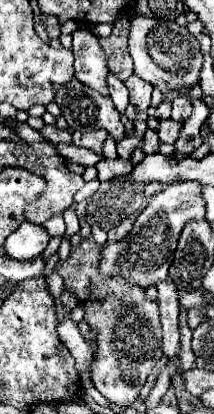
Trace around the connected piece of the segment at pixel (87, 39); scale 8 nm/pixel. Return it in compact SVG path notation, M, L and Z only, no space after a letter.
M76 29L72 33L72 37L74 37L72 51L76 57L74 75L80 77L80 81L84 85L96 89L98 93L108 95L108 87L106 87L108 67L106 67L104 51L98 43L98 37L94 33L90 33L88 29Z

